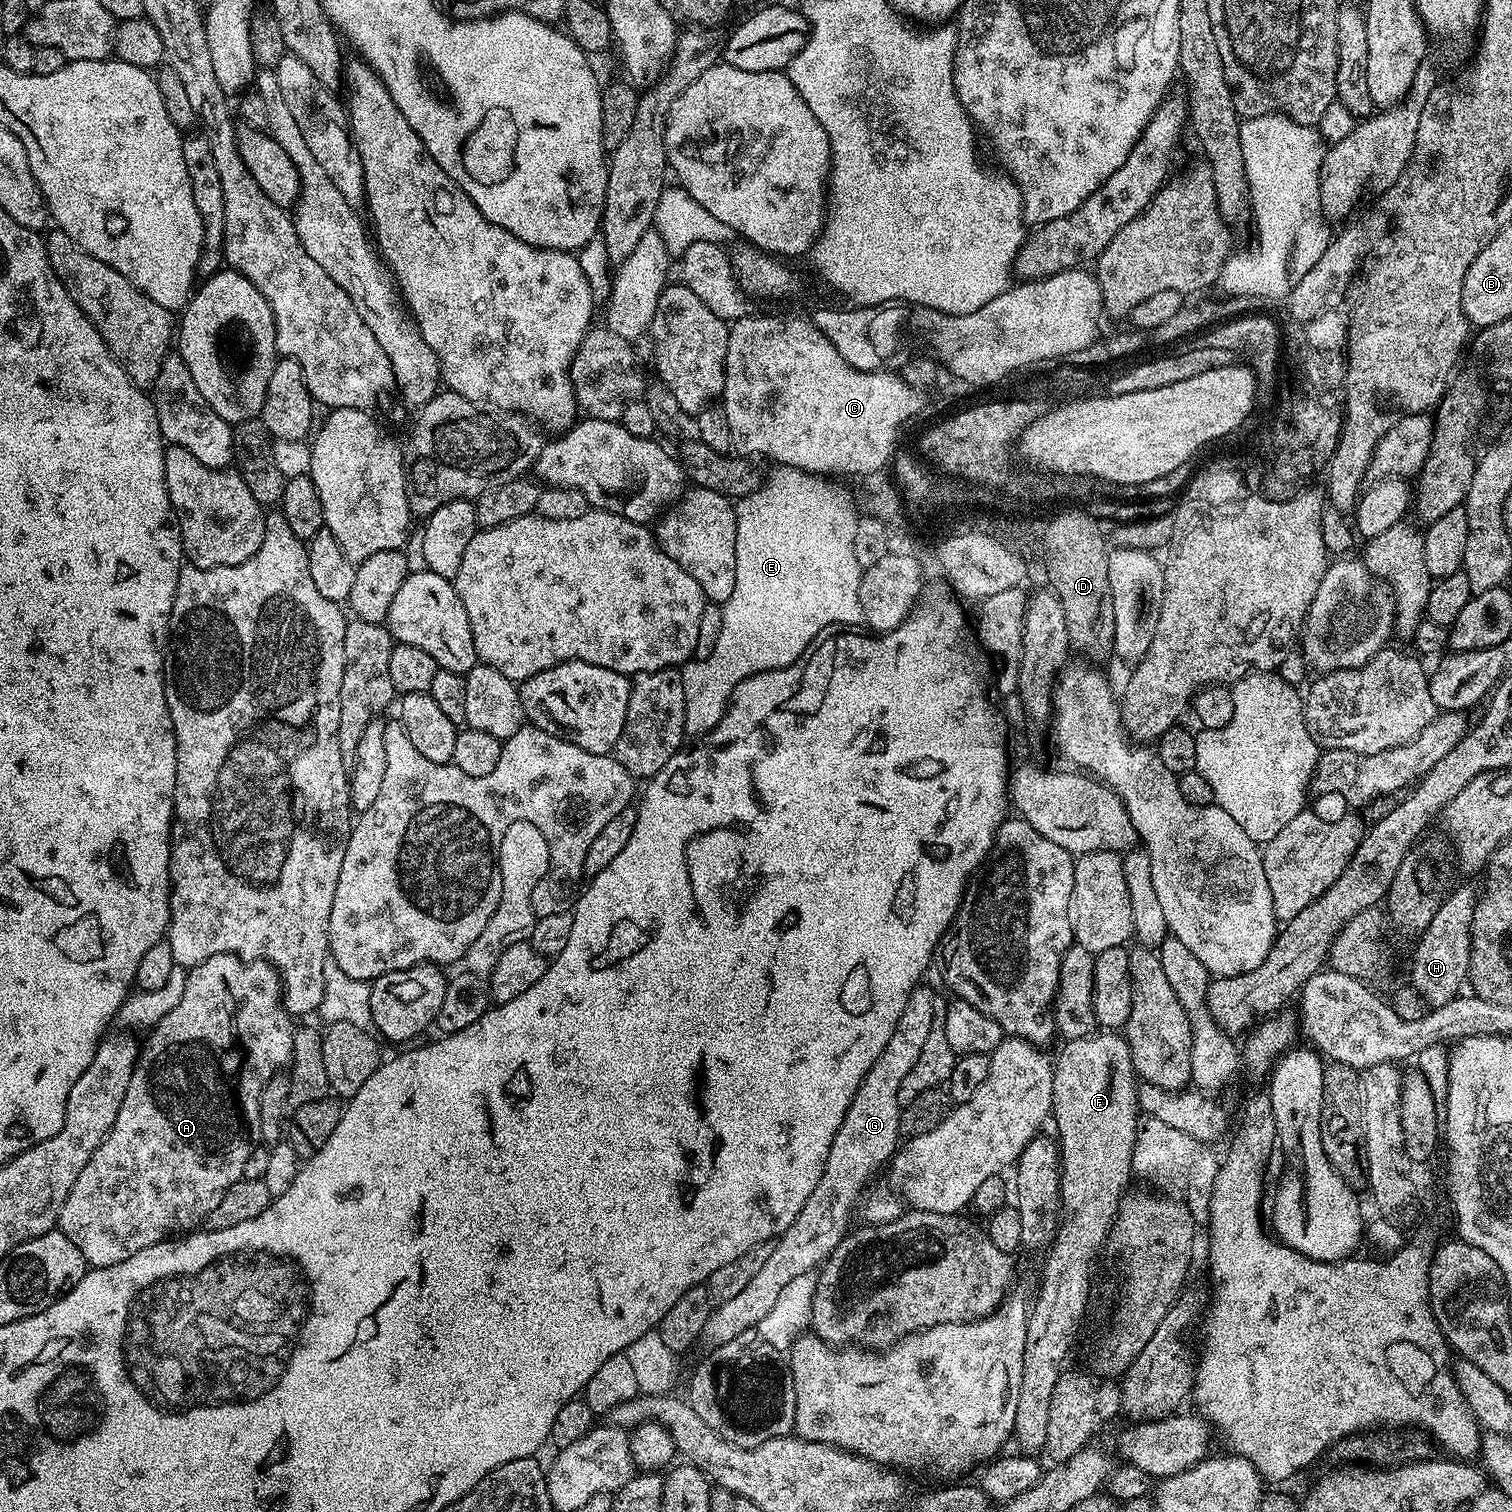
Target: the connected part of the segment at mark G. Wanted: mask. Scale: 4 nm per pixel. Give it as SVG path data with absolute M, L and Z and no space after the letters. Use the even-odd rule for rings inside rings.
M918 986L908 995L906 1010L902 1010L902 1018L898 1018L898 1026L894 1026L894 1034L890 1034L886 1050L878 1054L878 1062L870 1066L858 1094L854 1094L854 1102L850 1102L850 1110L846 1110L846 1118L830 1146L824 1173L822 1178L818 1178L818 1186L814 1186L814 1194L806 1198L806 1206L802 1206L798 1218L794 1218L792 1225L775 1241L770 1262L758 1270L757 1276L746 1286L746 1290L742 1290L742 1294L713 1307L702 1337L709 1349L720 1348L742 1333L752 1332L762 1318L770 1314L774 1302L778 1302L778 1294L786 1290L786 1285L801 1274L815 1273L848 1235L848 1223L852 1220L860 1191L867 1186L872 1172L893 1159L902 1140L902 1105L898 1102L898 1086L902 1078L910 1074L914 1062L918 1062L918 1054L922 1054L922 1045L930 1035L934 1006L938 1002L938 996L924 987Z

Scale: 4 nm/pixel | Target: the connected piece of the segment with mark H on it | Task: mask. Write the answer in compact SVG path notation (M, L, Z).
M1456 888L1449 896L1443 897L1439 910L1430 918L1430 926L1415 941L1416 949L1412 952L1412 980L1410 986L1420 995L1429 1009L1446 1006L1455 996L1461 995L1468 978L1470 966L1470 946L1472 945L1472 919L1478 899L1477 889Z

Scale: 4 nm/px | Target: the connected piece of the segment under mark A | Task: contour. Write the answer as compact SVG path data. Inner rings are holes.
M214 954L214 958L206 958L206 962L187 969L187 973L182 1002L178 1002L178 1006L174 1006L170 1014L151 1025L152 1040L146 1041L145 1044L143 1041L139 1049L136 1065L122 1098L122 1106L118 1110L118 1118L114 1118L114 1126L104 1136L96 1152L90 1154L90 1162L82 1166L82 1174L78 1174L74 1186L70 1186L70 1194L60 1211L58 1231L66 1234L66 1238L70 1238L70 1242L74 1242L78 1250L82 1250L82 1258L92 1268L105 1268L118 1262L126 1262L130 1254L138 1254L138 1250L146 1246L161 1244L177 1234L188 1234L201 1227L210 1210L214 1210L214 1206L222 1202L222 1194L226 1194L226 1190L234 1186L234 1182L244 1179L246 1158L250 1158L253 1148L257 1147L260 1134L258 1098L266 1082L270 1082L270 1078L281 1070L287 1069L292 1062L296 1028L293 1017L284 1006L280 974L271 964L265 960L243 960L234 954Z

